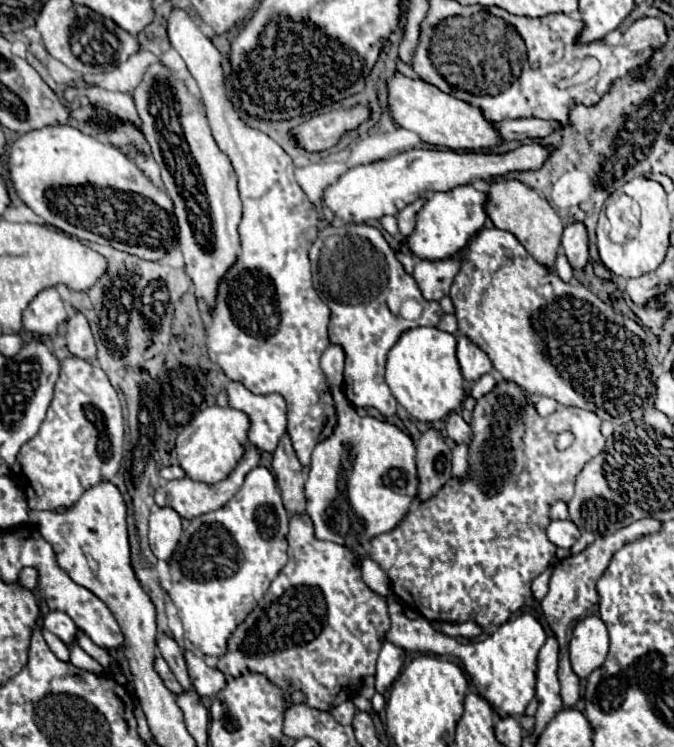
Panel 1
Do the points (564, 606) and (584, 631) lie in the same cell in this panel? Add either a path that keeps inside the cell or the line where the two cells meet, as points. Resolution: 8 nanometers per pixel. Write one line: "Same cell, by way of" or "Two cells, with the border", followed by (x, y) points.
Two cells, with the border (580, 679), (570, 664), (569, 643), (571, 635), (575, 625), (581, 619), (591, 615), (599, 615)

